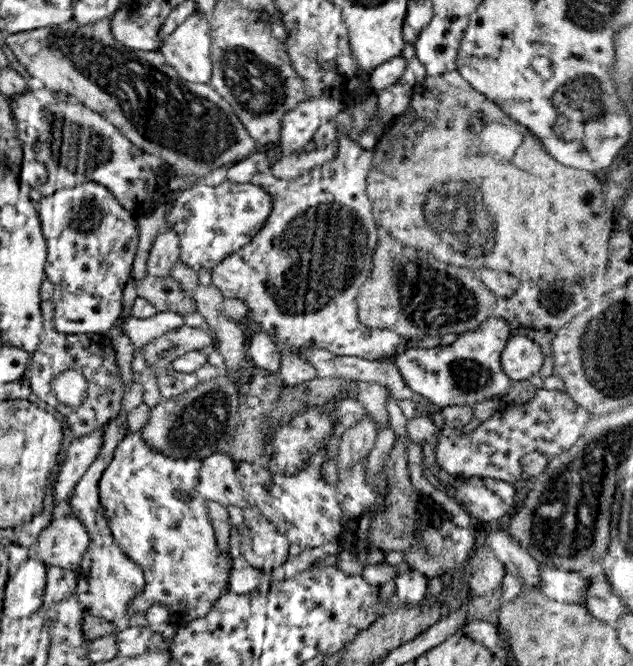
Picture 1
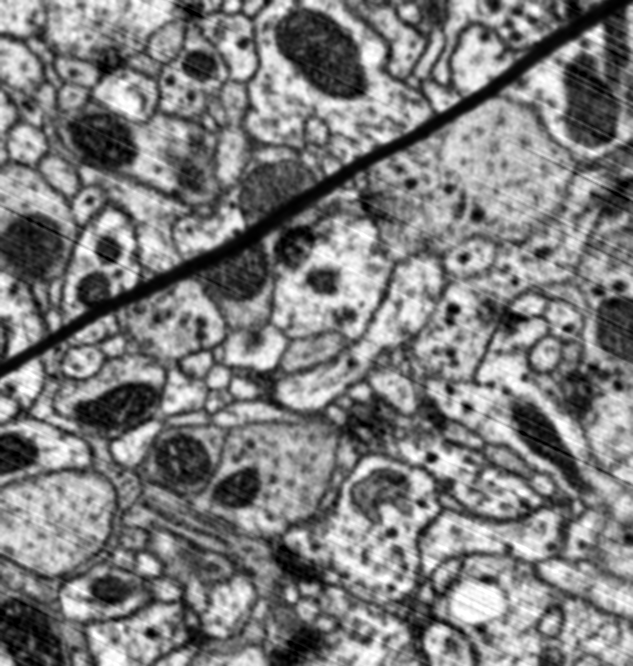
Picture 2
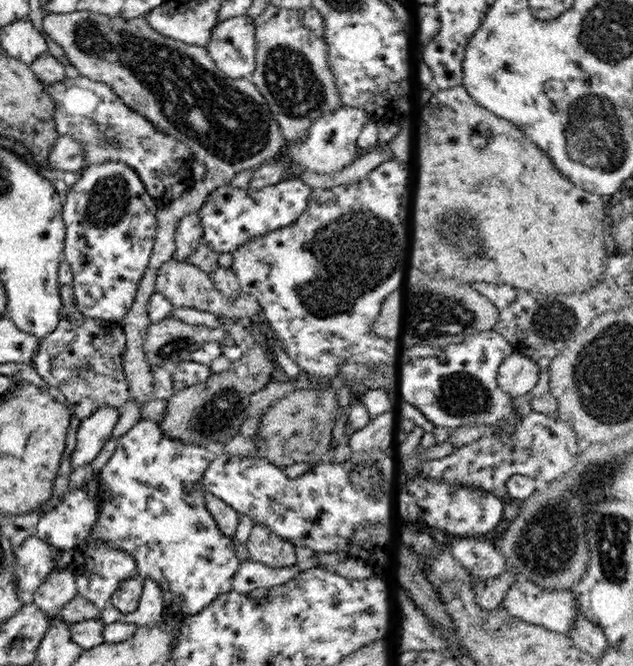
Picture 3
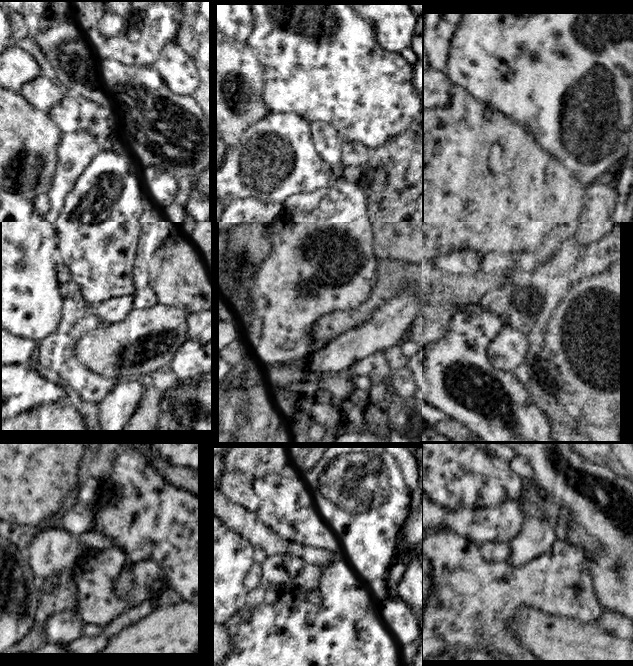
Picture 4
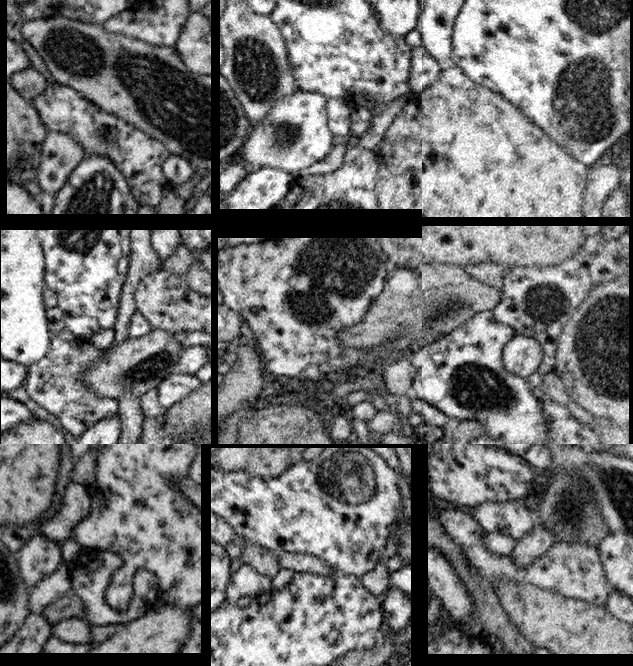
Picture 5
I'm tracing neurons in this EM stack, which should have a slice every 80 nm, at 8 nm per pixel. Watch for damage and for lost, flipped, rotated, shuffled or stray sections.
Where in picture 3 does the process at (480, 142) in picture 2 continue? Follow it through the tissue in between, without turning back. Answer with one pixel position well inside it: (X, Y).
(460, 193)

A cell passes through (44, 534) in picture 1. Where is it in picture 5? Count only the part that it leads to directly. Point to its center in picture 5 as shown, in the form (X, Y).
(75, 504)

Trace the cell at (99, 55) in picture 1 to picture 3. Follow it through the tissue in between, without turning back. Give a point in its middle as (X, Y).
(226, 125)

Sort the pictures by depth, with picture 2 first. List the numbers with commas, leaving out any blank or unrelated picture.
2, 4, 5, 3, 1

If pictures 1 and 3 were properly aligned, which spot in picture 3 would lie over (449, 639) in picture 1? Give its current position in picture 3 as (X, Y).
(409, 652)

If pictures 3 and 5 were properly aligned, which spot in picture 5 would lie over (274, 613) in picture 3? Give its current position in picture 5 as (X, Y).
(267, 617)

